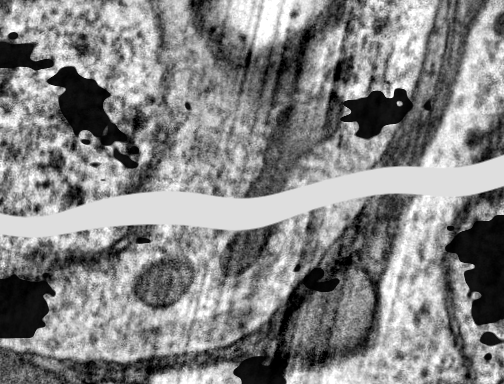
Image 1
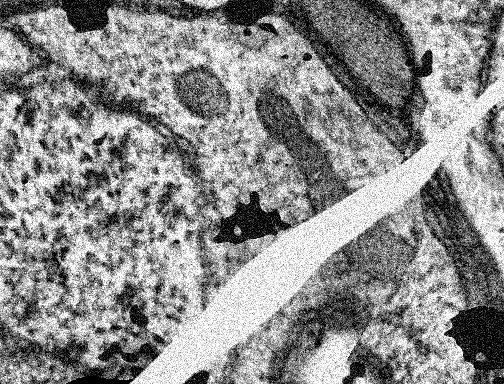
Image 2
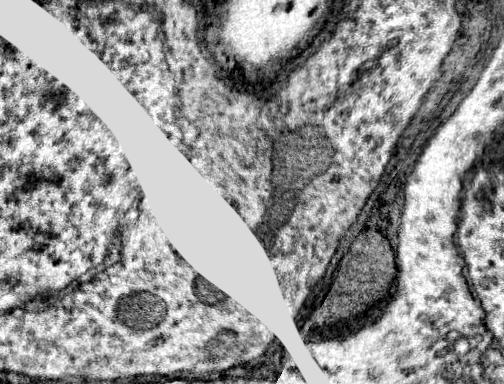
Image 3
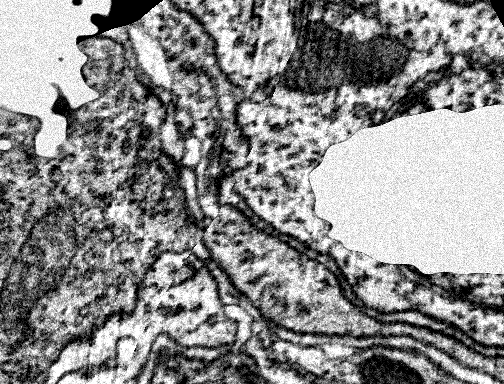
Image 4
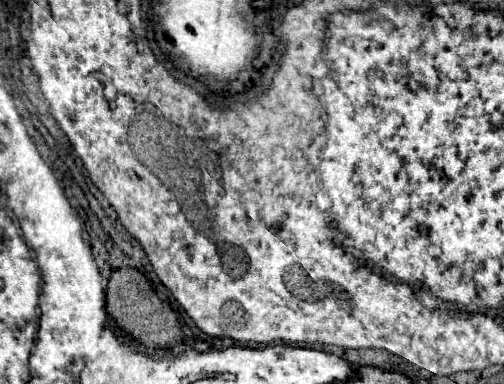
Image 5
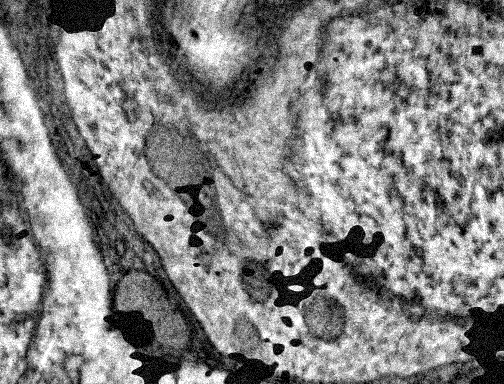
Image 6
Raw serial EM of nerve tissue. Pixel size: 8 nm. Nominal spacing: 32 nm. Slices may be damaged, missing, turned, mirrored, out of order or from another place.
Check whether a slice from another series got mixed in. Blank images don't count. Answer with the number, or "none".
4

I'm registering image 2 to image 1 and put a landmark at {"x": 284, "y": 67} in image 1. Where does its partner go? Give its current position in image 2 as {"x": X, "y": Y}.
{"x": 354, "y": 305}

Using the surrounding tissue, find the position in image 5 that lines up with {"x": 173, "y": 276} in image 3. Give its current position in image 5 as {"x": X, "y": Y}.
{"x": 262, "y": 244}

